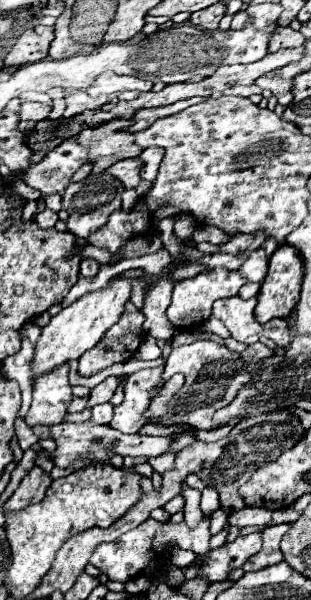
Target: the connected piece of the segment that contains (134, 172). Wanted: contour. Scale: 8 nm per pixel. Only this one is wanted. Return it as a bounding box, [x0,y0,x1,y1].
[108,157,144,189]

